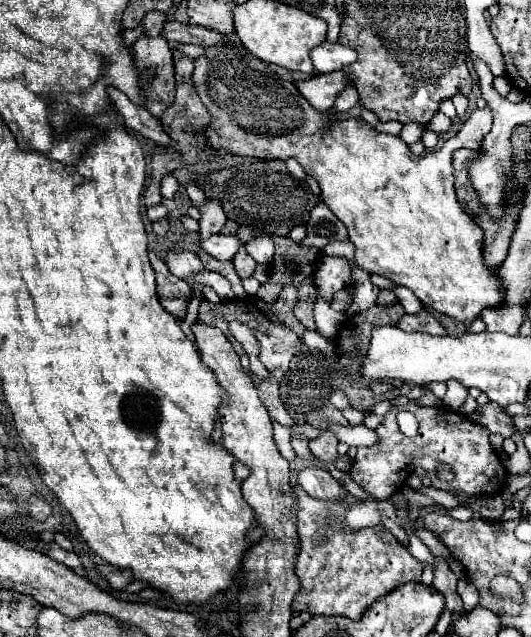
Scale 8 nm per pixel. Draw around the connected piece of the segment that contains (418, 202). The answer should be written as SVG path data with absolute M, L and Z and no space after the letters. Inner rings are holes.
M235 31L225 37L225 41L227 43L205 47L205 53L195 59L193 69L193 87L211 115L205 137L215 151L225 149L231 155L281 161L293 157L305 173L319 183L323 203L345 223L349 241L355 245L357 265L411 289L423 305L451 315L457 321L473 321L485 307L501 303L501 283L481 259L483 231L459 205L453 175L453 153L461 147L481 147L483 137L491 131L493 117L487 107L473 111L457 135L447 139L439 151L415 157L401 137L383 135L363 119L339 119L335 111L321 113L313 109L295 83L281 79L265 61L249 53Z

